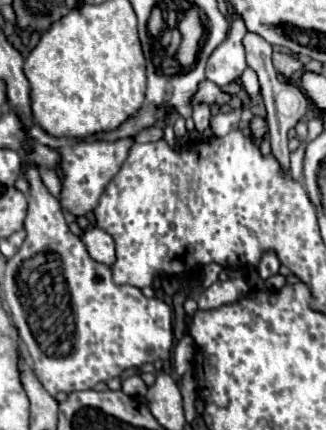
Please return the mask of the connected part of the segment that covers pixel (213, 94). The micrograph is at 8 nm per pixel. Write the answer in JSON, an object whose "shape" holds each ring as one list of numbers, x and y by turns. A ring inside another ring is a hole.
{"shape":[[204,81,204,83,200,83,198,93,194,95,192,103,200,103,200,101,204,101,204,103,212,105,212,103,216,101,218,105,222,105,222,103,226,103,228,99,230,99,230,95,226,95,218,85,214,85,212,81]]}

